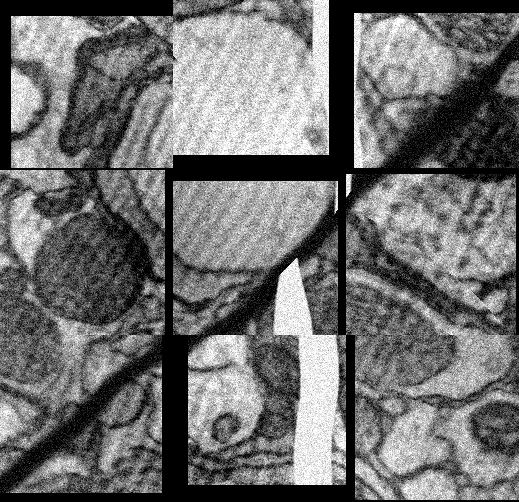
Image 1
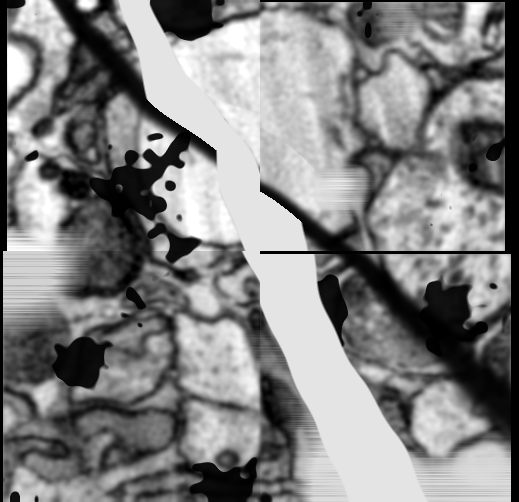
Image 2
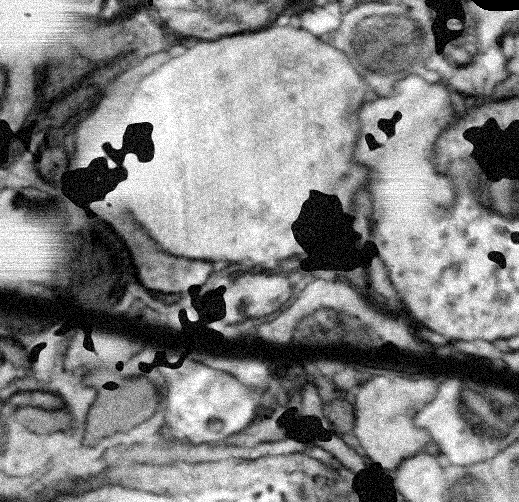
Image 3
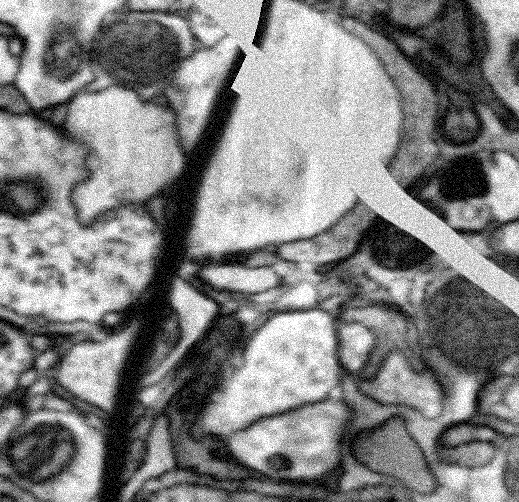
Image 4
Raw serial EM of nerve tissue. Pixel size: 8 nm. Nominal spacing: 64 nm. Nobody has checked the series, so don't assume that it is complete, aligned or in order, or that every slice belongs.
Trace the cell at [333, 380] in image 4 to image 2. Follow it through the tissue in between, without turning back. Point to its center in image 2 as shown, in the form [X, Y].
[218, 361]

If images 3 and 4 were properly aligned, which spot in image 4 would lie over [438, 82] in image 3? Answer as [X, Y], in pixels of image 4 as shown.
[85, 90]

